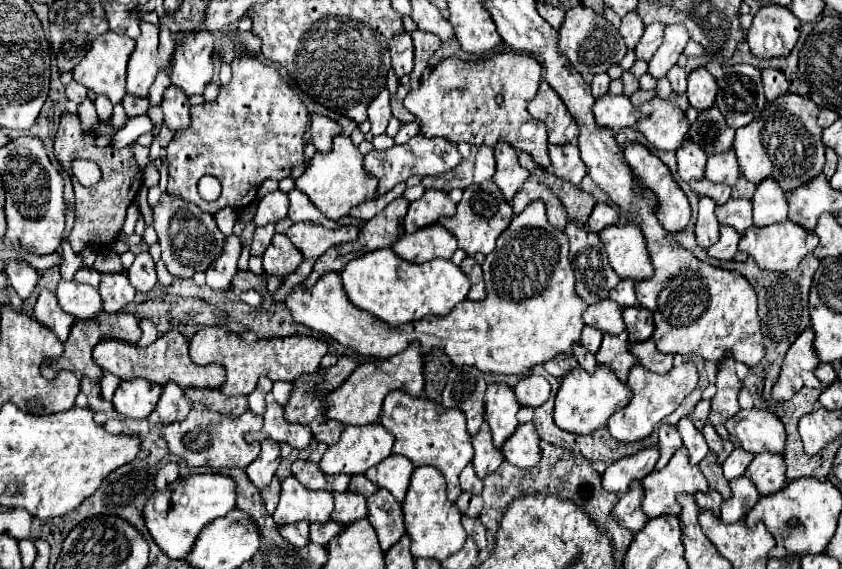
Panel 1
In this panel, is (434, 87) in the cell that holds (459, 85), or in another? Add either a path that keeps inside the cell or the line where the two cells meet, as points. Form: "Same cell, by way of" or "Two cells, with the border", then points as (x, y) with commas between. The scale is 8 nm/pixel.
Same cell, by way of (446, 82)

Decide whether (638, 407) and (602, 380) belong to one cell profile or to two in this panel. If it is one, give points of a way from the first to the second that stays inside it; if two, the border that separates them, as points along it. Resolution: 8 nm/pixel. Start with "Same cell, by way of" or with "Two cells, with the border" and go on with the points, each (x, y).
Two cells, with the border (607, 427), (610, 417), (620, 409), (625, 409), (626, 405), (631, 401), (631, 389), (627, 383)

